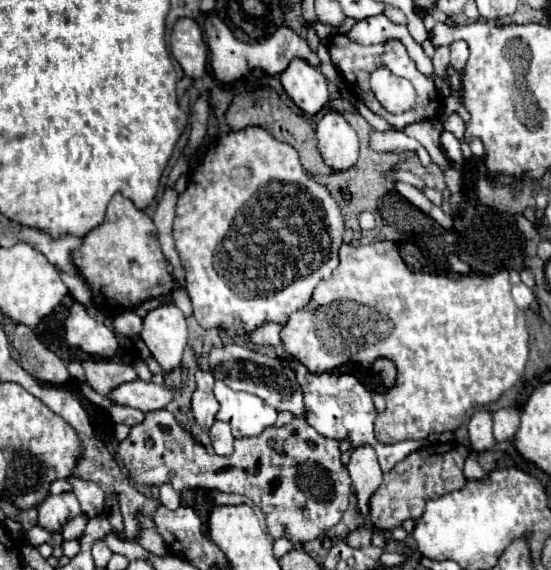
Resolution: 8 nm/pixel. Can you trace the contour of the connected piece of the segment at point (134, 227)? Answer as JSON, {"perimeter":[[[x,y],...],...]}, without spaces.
{"perimeter":[[[121,193],[113,195],[107,205],[105,221],[87,233],[83,247],[75,251],[73,259],[93,291],[97,307],[109,315],[135,309],[139,303],[157,295],[167,295],[173,289],[173,279],[165,269],[165,255],[159,247],[151,217]]]}

